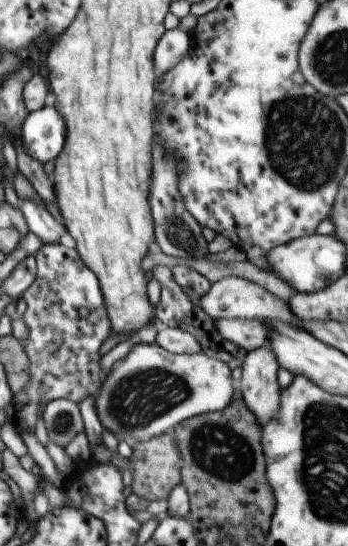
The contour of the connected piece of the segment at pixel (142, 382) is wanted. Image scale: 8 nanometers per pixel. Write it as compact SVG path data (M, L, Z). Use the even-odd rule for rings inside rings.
M155 341L133 345L129 353L114 363L109 374L104 376L99 395L95 397L95 411L104 429L111 432L117 440L147 442L152 437L170 433L186 419L193 416L223 411L235 393L236 383L231 376L232 369L223 361L207 357L202 351L196 354L175 354L165 351Z

